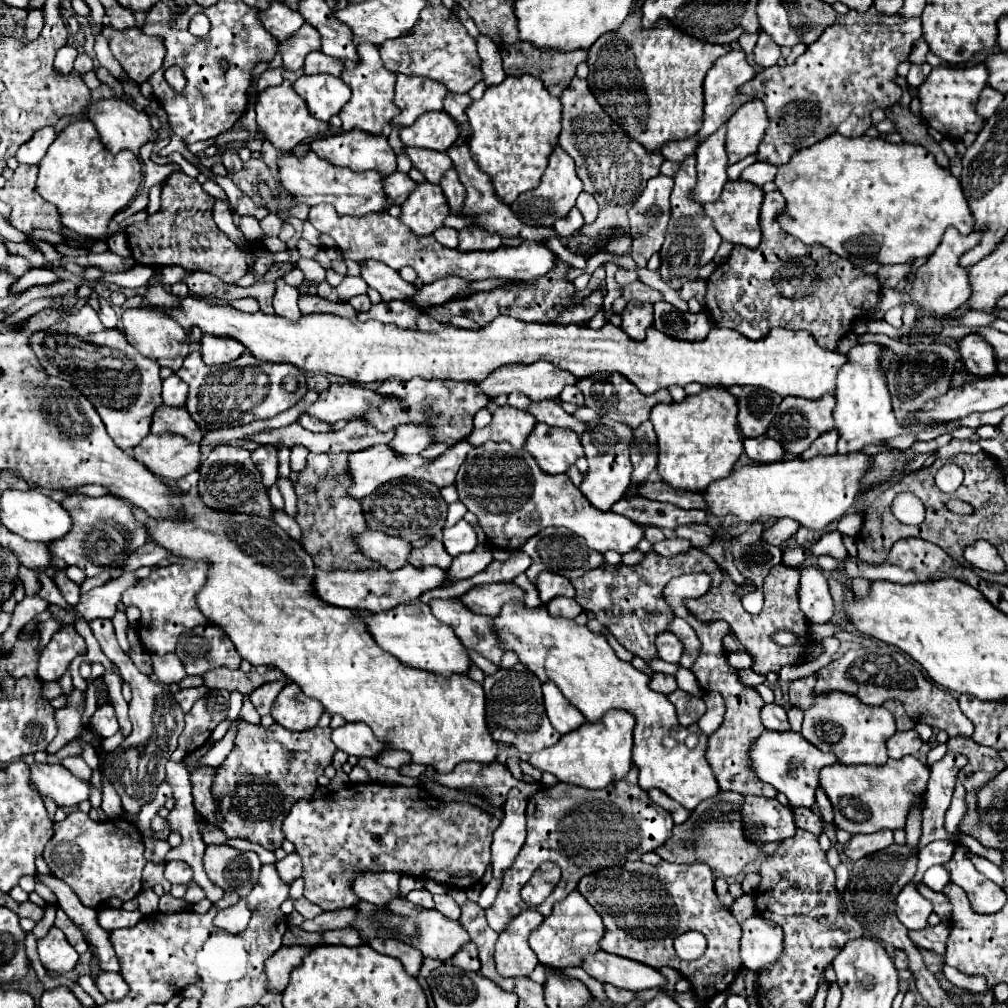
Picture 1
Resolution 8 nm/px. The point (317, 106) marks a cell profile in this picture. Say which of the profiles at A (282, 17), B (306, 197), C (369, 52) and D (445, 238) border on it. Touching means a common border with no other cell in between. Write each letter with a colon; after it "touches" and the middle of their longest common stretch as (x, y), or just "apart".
A: apart
B: apart
C: touches (350, 92)
D: apart

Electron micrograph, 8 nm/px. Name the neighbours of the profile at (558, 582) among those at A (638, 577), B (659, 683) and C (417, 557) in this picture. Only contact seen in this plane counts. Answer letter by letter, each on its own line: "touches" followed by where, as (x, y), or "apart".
A: touches (574, 589)
B: apart
C: apart

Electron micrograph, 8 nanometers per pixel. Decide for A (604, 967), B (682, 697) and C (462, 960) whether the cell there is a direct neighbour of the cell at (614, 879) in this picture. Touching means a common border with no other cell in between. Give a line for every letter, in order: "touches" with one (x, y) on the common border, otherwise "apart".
A: touches (630, 959)
B: apart
C: apart

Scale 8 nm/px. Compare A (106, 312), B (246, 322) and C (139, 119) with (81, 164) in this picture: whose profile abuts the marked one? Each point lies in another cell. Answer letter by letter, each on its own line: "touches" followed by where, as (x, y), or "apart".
A: apart
B: apart
C: touches (104, 144)

